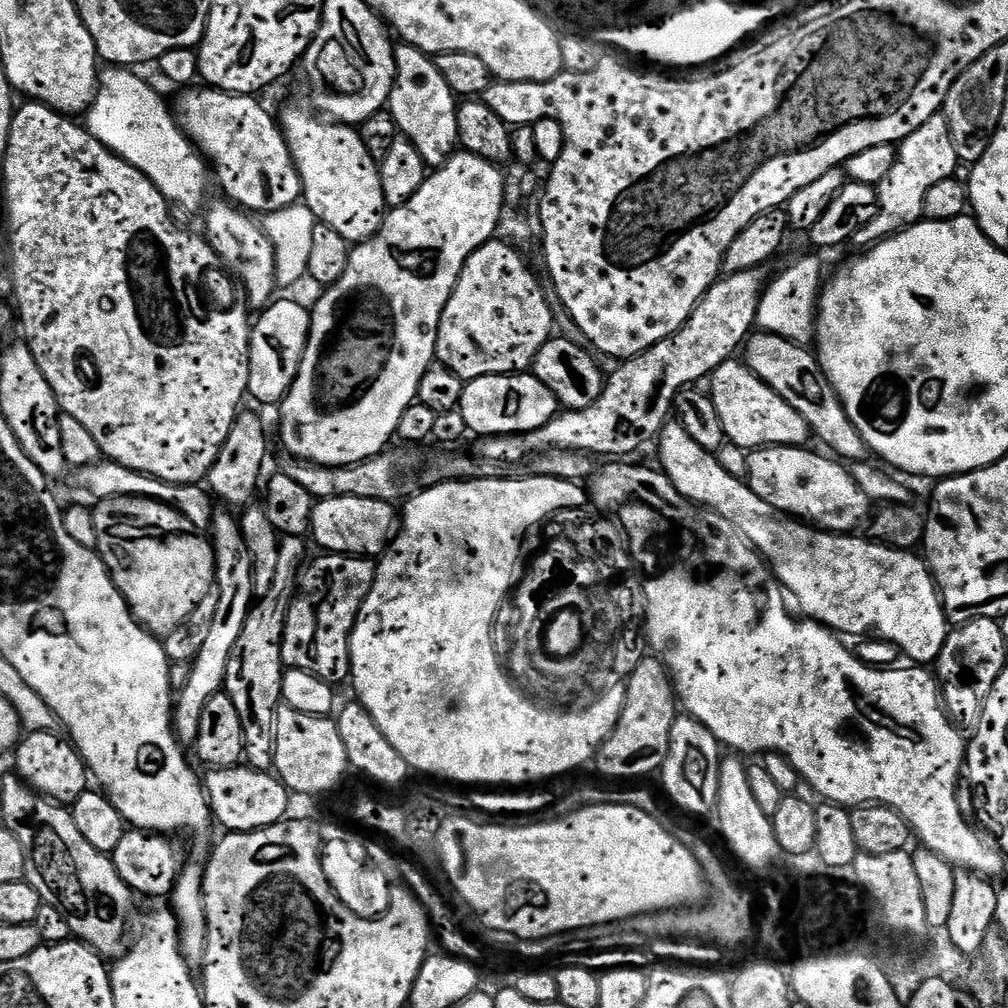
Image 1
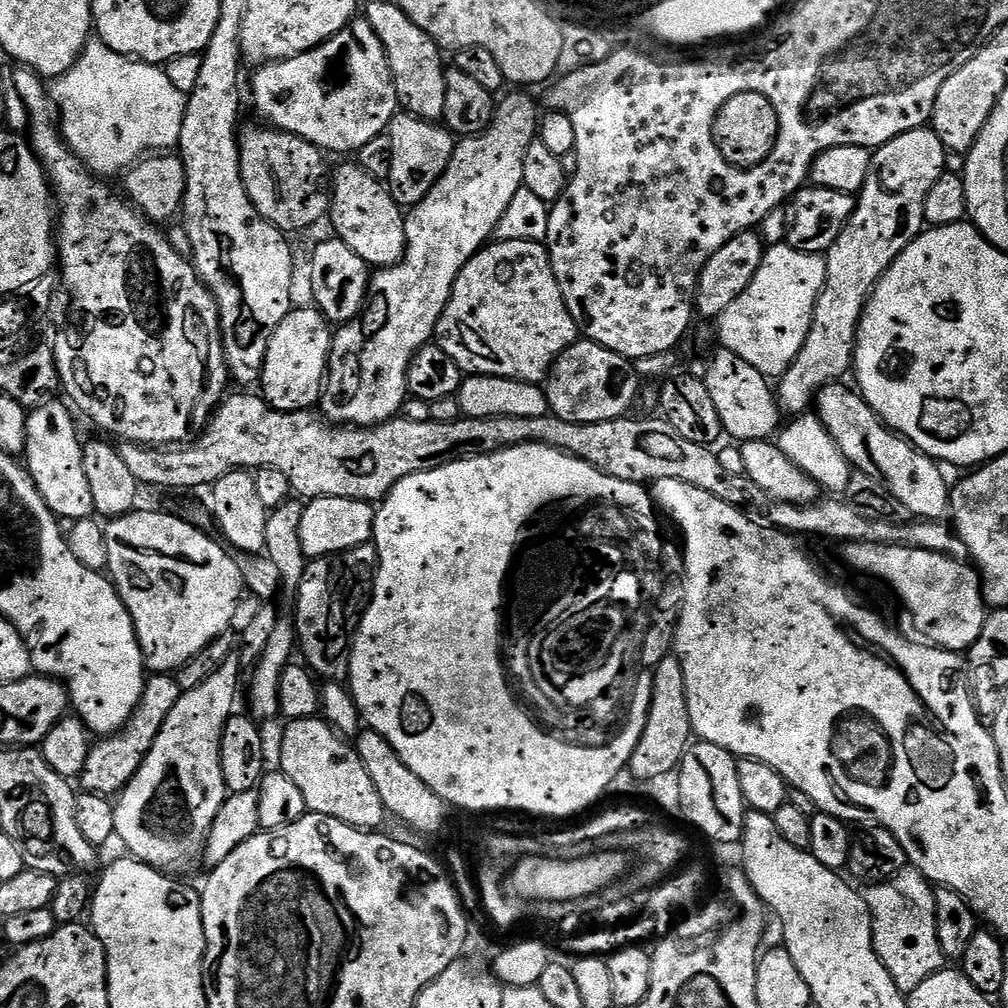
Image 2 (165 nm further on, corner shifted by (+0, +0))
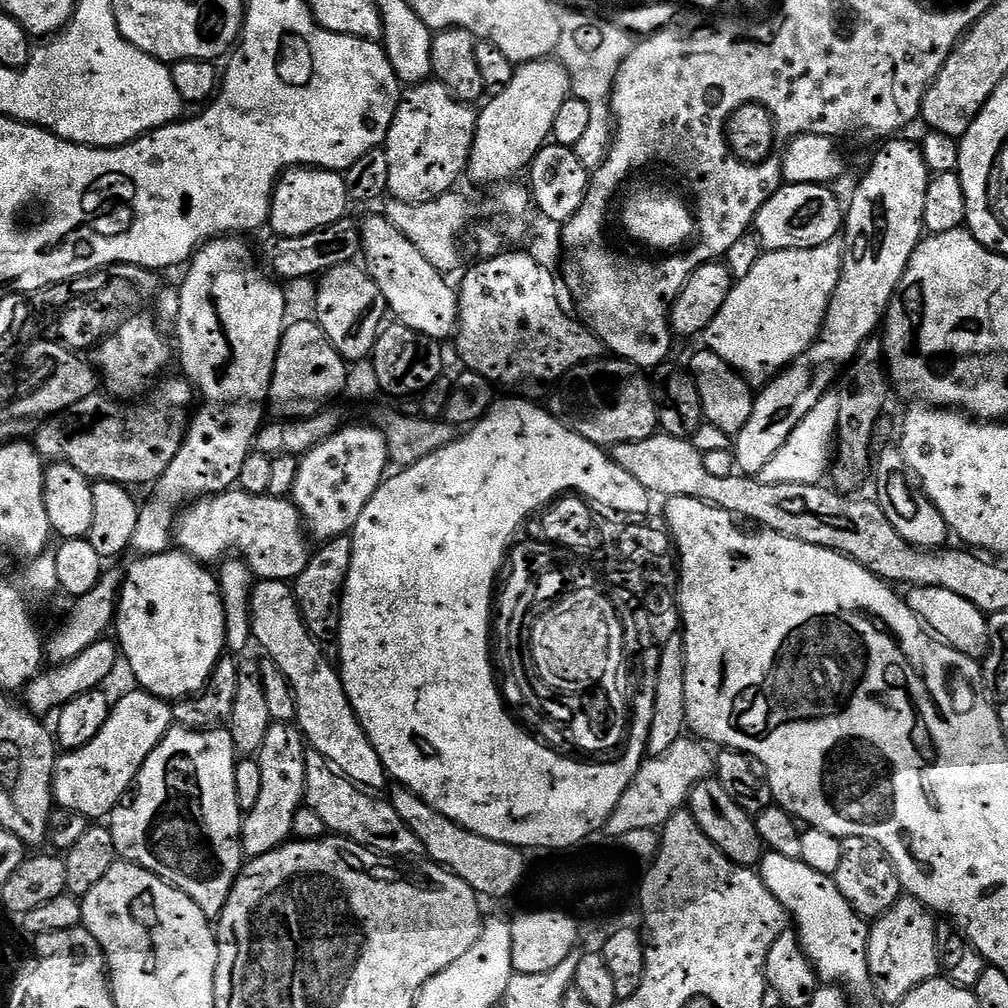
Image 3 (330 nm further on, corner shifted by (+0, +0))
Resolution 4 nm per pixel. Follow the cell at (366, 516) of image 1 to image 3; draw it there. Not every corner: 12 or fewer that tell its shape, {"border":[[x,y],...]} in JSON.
{"border":[[239,490],[195,501],[174,544],[205,566],[235,554],[295,581],[310,555],[291,499]]}

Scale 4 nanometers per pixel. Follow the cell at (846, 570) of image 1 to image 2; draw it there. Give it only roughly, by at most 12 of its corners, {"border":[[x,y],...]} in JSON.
{"border":[[858,540],[844,560],[896,591],[929,645],[967,653],[984,629],[975,567]]}

